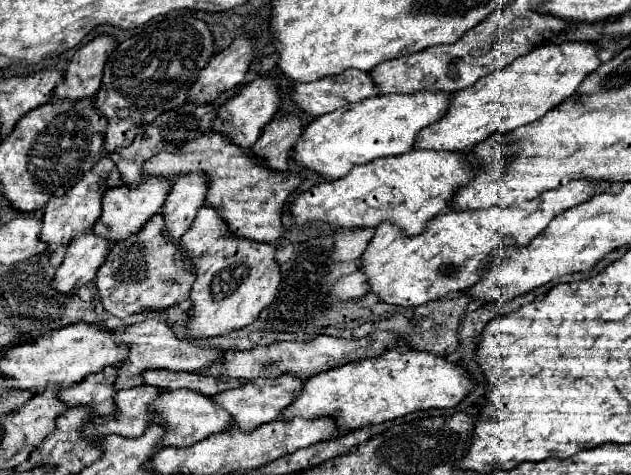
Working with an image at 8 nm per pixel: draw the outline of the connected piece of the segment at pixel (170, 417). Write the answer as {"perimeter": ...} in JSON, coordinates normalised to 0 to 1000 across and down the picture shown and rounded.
{"perimeter":[[[303,819],[265,823],[246,848],[239,848],[239,865],[246,869],[242,891],[261,891],[271,907],[268,916],[261,916],[261,941],[271,941],[271,937],[293,941],[293,937],[306,937],[312,928],[322,928],[331,916],[357,907],[369,882],[363,874],[363,865],[353,861],[350,853],[344,853],[344,844],[334,832],[303,823]]]}

